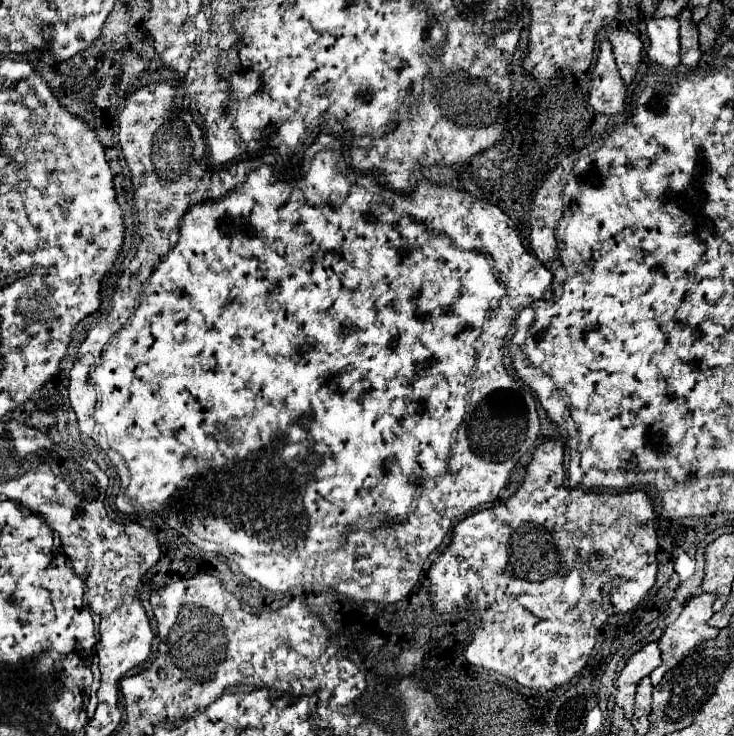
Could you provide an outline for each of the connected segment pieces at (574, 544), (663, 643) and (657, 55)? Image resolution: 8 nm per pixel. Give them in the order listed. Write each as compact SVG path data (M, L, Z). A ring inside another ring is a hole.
M544 441L542 445L536 447L536 453L532 457L532 463L528 465L528 473L524 477L522 487L516 491L516 495L512 495L510 499L490 507L490 509L480 509L476 513L472 513L470 517L466 517L464 521L460 521L454 527L454 537L450 547L438 557L438 561L430 567L428 575L430 575L430 599L432 605L438 613L450 613L452 609L462 609L468 603L468 589L478 589L472 597L476 611L482 617L482 625L478 625L472 643L466 647L466 659L472 665L484 667L484 669L492 669L498 671L514 681L518 681L524 687L530 689L556 689L564 683L568 683L574 675L580 673L580 669L586 665L596 635L602 627L602 623L614 615L614 613L624 613L630 611L634 605L638 605L644 595L652 589L654 581L656 581L656 569L658 569L658 561L656 561L656 529L654 529L654 509L652 503L648 499L648 495L644 491L628 491L628 493L588 493L588 491L580 491L580 489L568 489L563 487L566 484L566 476L563 468L564 459L564 441Z
M702 593L702 595L694 597L694 599L690 599L690 603L684 607L684 611L678 615L678 619L664 631L664 635L660 637L660 643L658 643L660 651L662 651L662 665L656 667L650 673L650 679L652 679L654 687L660 683L660 679L664 677L664 673L668 669L678 665L692 651L696 651L700 647L700 643L704 643L708 639L714 639L718 635L718 629L708 627L708 619L712 617L712 603L714 603L714 599L716 599L716 595L712 595L712 593Z
M676 17L650 19L646 23L646 33L650 39L648 57L666 69L674 69L680 63L680 57L678 57L678 51L680 51L680 47L678 47L678 19Z

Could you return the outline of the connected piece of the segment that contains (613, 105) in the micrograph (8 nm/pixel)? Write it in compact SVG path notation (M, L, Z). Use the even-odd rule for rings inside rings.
M610 41L600 43L600 53L590 79L590 105L604 115L616 115L624 109L626 85L614 63Z

